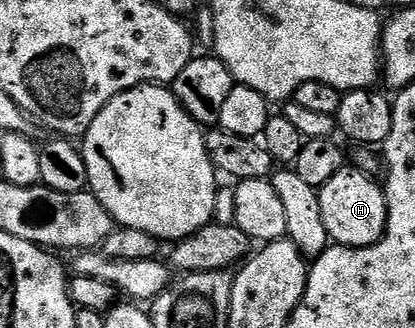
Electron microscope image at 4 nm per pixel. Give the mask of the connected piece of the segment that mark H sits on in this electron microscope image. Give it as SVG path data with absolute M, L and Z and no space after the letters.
M347 167L332 175L318 190L320 215L324 215L324 227L328 227L333 244L363 249L375 245L386 234L386 195L383 186L374 180L357 167Z

